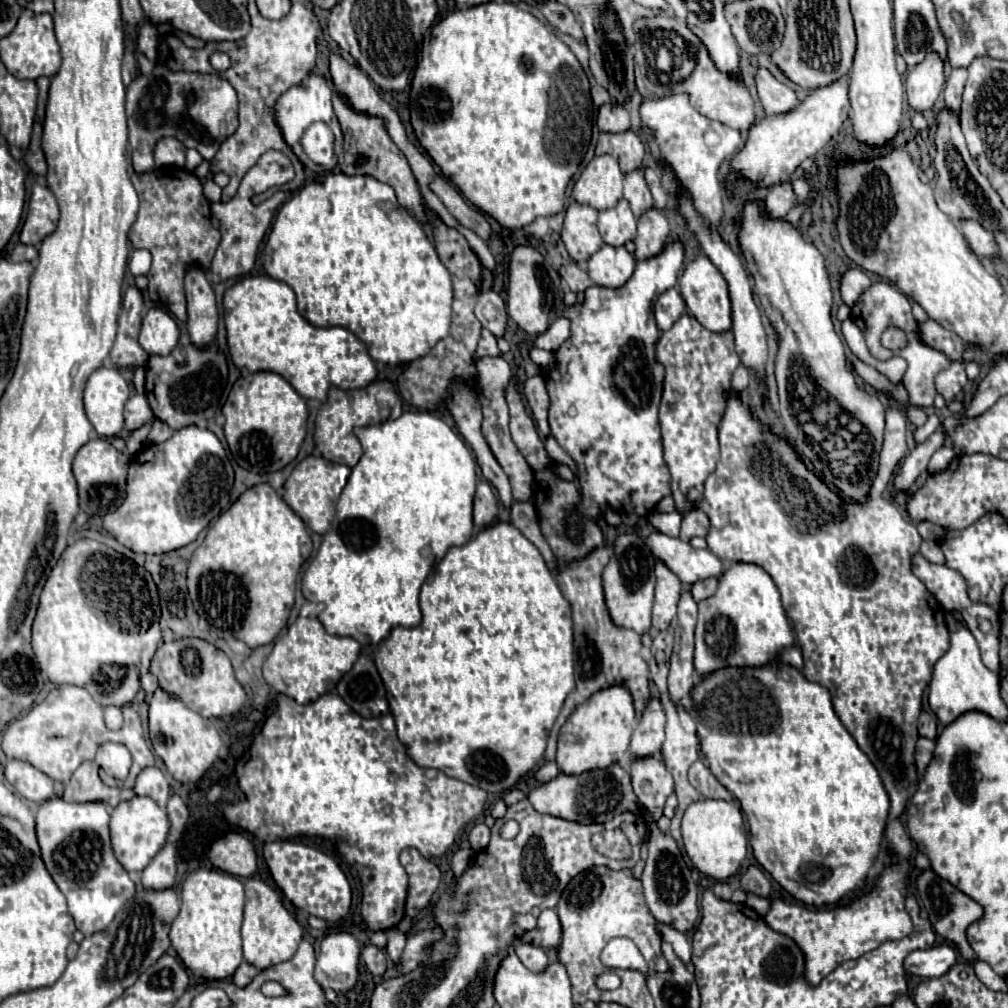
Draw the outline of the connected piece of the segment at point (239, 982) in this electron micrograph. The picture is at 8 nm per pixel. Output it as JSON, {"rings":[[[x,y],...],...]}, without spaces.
{"rings":[[[242,962],[240,966],[238,966],[238,970],[234,972],[234,976],[232,976],[232,982],[236,984],[236,986],[240,986],[240,988],[244,988],[254,976],[258,974],[258,970],[252,966],[252,964],[248,964],[248,962]]]}

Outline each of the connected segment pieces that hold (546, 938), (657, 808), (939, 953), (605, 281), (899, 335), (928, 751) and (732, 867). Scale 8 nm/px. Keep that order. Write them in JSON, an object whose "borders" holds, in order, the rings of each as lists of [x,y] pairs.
{"borders":[[[[546,908],[538,916],[536,930],[524,932],[522,940],[530,942],[530,944],[536,944],[536,946],[544,946],[544,948],[556,948],[560,944],[560,936],[562,936],[560,918],[556,916],[554,908]]],[[[644,756],[640,760],[632,760],[630,776],[634,794],[638,796],[640,804],[652,812],[656,822],[662,814],[666,798],[674,792],[672,774],[656,756]]],[[[932,946],[928,950],[910,952],[904,960],[904,968],[908,974],[922,976],[922,978],[938,978],[950,970],[956,962],[958,952],[952,946]]],[[[604,244],[588,260],[588,274],[598,286],[620,288],[632,276],[636,258],[624,246]]],[[[888,328],[882,336],[882,344],[886,348],[900,350],[900,348],[904,348],[904,344],[908,344],[908,336],[904,336],[904,332],[900,332],[900,328]]],[[[918,738],[918,742],[916,742],[916,766],[918,766],[918,774],[922,774],[926,770],[926,766],[930,764],[932,752],[934,752],[934,740]]],[[[700,800],[690,804],[682,818],[684,848],[692,864],[706,876],[716,880],[728,880],[734,876],[746,858],[748,836],[740,808],[726,800]]]]}

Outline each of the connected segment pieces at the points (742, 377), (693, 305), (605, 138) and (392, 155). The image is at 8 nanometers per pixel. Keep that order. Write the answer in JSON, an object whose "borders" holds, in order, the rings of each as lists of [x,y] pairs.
{"borders":[[[[740,364],[732,376],[732,392],[740,394],[748,386],[748,380],[750,380],[750,368]]],[[[696,256],[692,262],[686,264],[680,280],[680,294],[690,310],[690,314],[708,330],[712,332],[724,332],[730,330],[732,326],[732,318],[730,318],[730,298],[728,298],[728,286],[726,280],[722,278],[722,274],[716,270],[716,266],[704,256]]],[[[632,130],[618,132],[618,134],[602,132],[598,138],[598,144],[596,144],[596,156],[600,156],[600,154],[614,156],[618,160],[622,172],[630,172],[630,170],[642,166],[644,144]]],[[[334,92],[334,112],[338,116],[338,122],[340,122],[342,134],[344,134],[344,158],[340,162],[342,172],[346,176],[362,176],[362,174],[372,176],[372,178],[392,186],[402,208],[412,212],[412,216],[416,216],[418,222],[430,222],[432,218],[426,210],[426,204],[420,194],[420,186],[412,174],[412,168],[410,168],[406,156],[398,150],[398,146],[386,134],[382,120],[354,112],[352,108],[348,108],[344,104],[344,100],[336,92]]]]}

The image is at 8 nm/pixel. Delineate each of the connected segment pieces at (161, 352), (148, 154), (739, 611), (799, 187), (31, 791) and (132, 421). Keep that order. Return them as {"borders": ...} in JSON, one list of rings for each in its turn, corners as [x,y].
{"borders":[[[[150,308],[142,320],[142,330],[140,330],[140,346],[148,356],[158,354],[158,356],[168,356],[172,348],[178,344],[178,326],[174,318],[160,308]]],[[[156,66],[150,76],[136,76],[126,88],[126,116],[132,146],[132,166],[136,172],[154,170],[154,144],[164,136],[176,136],[186,148],[194,148],[204,160],[212,160],[224,138],[236,126],[238,98],[228,80],[192,72],[170,72]]],[[[734,564],[730,566],[722,578],[718,580],[718,590],[712,598],[702,600],[698,604],[698,626],[696,626],[696,652],[694,652],[694,666],[704,680],[708,672],[716,672],[720,668],[760,668],[768,666],[782,654],[784,648],[790,648],[794,644],[792,626],[786,618],[786,612],[780,602],[780,592],[772,578],[756,564]]],[[[798,178],[792,184],[794,184],[794,192],[796,192],[796,204],[802,204],[810,192],[810,184],[806,178]]],[[[10,760],[4,768],[4,776],[24,798],[32,802],[44,802],[54,796],[52,780],[28,762]]],[[[132,396],[124,408],[124,420],[126,420],[126,428],[132,432],[136,428],[140,428],[146,420],[152,418],[152,410],[148,406],[146,396]]]]}

